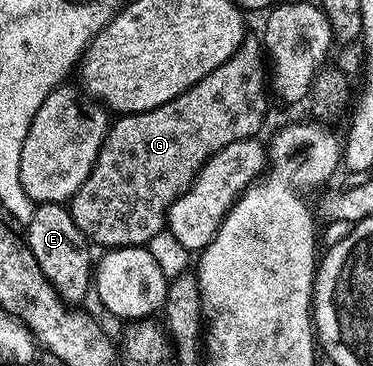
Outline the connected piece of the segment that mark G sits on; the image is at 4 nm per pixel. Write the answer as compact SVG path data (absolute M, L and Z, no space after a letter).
M246 36L241 46L211 75L199 79L175 99L142 113L118 116L109 126L103 147L91 167L91 175L68 202L67 208L75 219L75 227L83 231L94 246L105 245L106 250L145 247L153 236L167 225L169 209L197 179L201 168L219 151L236 141L248 141L258 136L265 121L267 93L267 54L260 36Z

